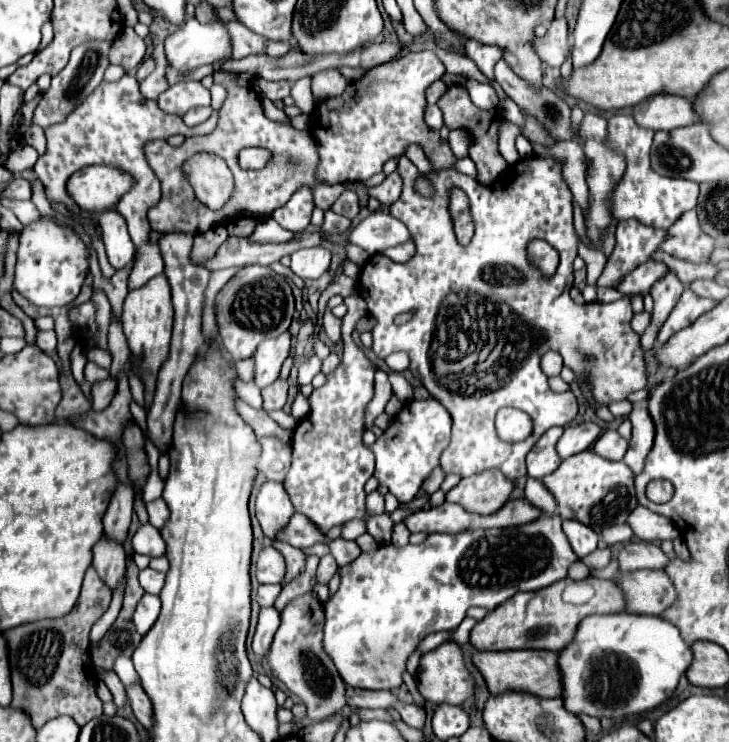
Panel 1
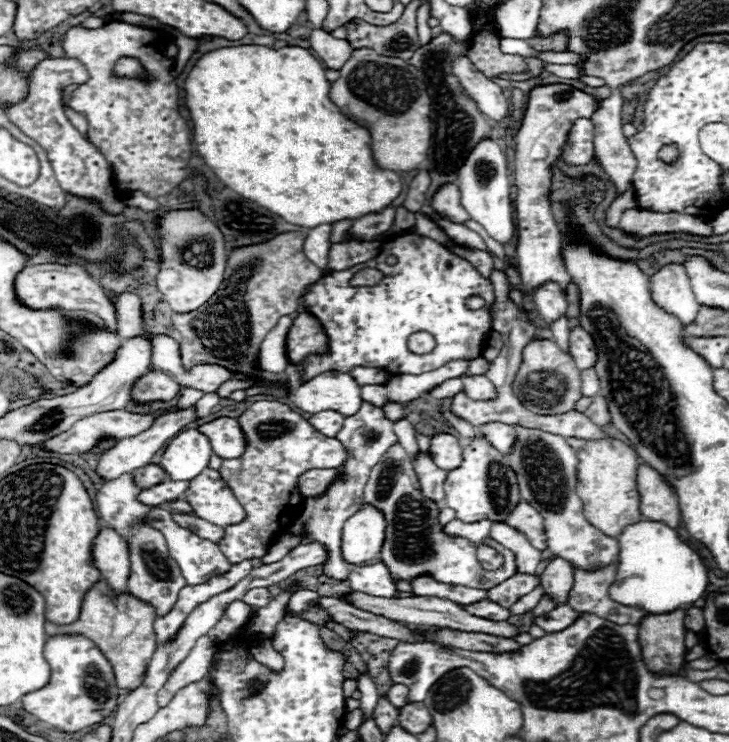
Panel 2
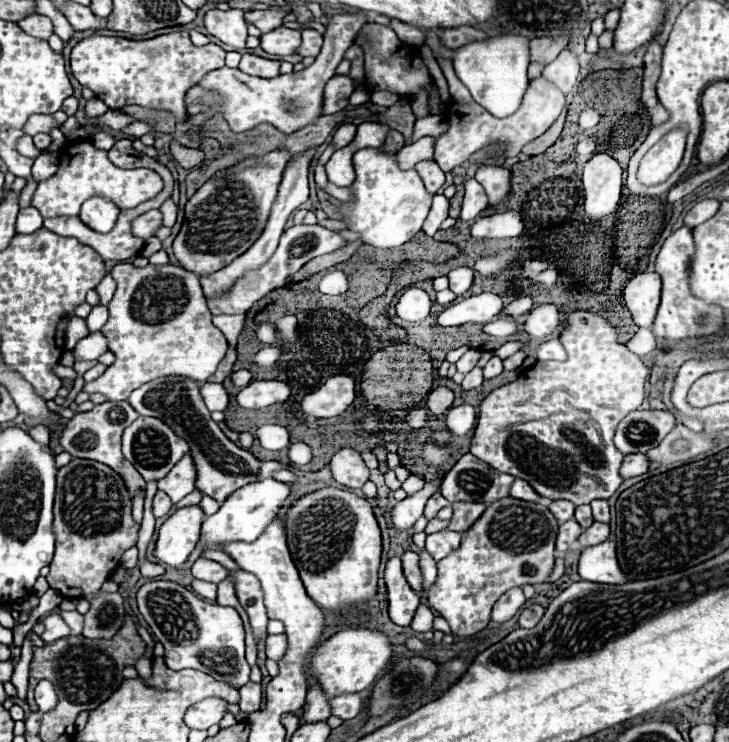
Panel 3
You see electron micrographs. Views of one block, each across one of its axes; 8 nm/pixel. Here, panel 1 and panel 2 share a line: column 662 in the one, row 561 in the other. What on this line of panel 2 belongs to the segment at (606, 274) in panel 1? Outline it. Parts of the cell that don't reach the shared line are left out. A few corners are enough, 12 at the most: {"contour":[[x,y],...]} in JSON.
{"contour":[[282,402],[240,418],[248,448],[222,480],[246,510],[224,528],[232,564],[262,558],[302,510],[296,478],[344,446]]}

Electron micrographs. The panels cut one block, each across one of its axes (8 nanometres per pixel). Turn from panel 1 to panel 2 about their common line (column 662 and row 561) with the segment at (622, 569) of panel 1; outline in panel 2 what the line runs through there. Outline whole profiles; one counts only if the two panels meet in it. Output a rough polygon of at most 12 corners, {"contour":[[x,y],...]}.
{"contour":[[554,558],[540,584],[556,604],[566,604],[574,586],[570,562]]}

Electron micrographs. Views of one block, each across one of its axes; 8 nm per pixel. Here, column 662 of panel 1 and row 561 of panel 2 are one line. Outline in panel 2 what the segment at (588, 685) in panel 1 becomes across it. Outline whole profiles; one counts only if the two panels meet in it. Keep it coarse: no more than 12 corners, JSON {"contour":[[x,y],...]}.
{"contour":[[664,522],[618,538],[610,598],[666,614],[706,594],[700,556]]}

